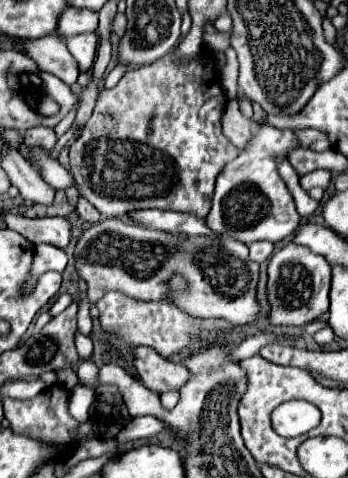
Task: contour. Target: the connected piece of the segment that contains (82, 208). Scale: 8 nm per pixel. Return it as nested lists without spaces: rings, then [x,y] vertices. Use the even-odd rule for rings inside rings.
[[[78,198],[78,204],[76,204],[76,212],[80,214],[82,220],[88,220],[88,222],[96,222],[100,220],[100,212],[86,200],[86,198]]]

